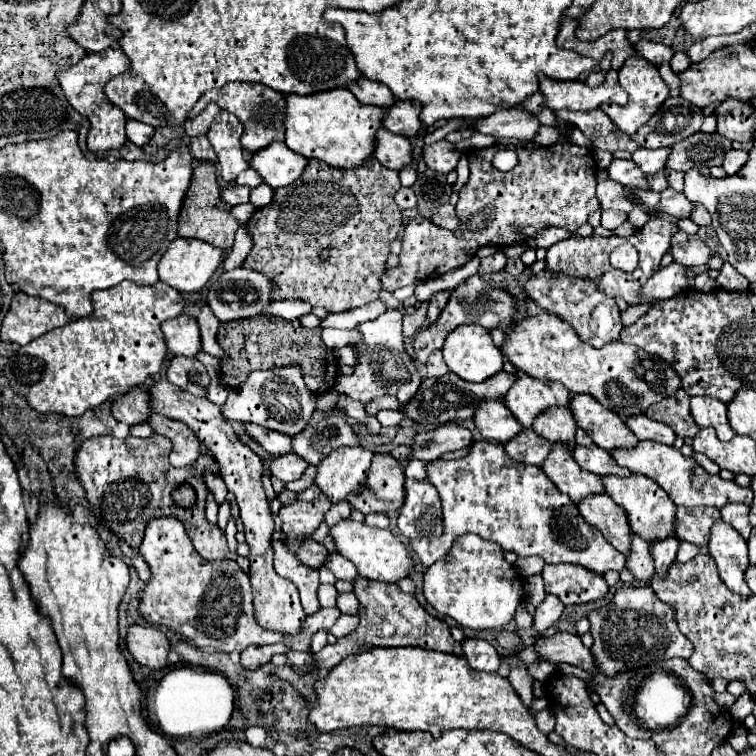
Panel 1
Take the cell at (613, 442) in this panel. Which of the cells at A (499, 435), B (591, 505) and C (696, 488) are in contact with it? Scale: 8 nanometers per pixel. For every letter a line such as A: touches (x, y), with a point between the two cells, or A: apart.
A: apart
B: apart
C: touches (625, 448)

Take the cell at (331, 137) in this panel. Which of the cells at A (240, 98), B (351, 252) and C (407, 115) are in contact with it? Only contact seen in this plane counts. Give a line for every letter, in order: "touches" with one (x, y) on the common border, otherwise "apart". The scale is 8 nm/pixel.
A: touches (284, 118)
B: touches (339, 168)
C: touches (383, 119)

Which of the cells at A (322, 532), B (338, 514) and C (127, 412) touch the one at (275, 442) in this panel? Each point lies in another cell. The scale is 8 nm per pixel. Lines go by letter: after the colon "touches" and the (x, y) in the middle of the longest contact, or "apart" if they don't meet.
A: apart
B: apart
C: apart

